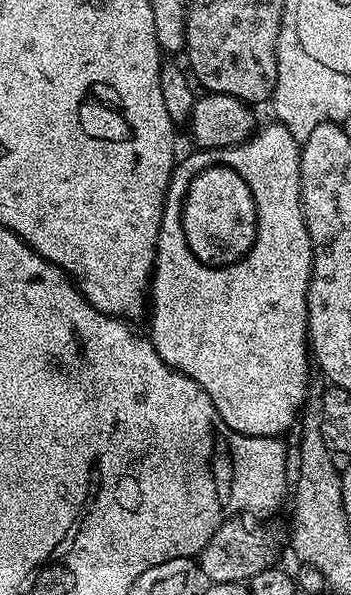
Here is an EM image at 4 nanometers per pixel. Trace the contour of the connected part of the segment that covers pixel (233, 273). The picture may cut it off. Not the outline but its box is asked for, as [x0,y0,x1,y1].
[149,131,311,438]

